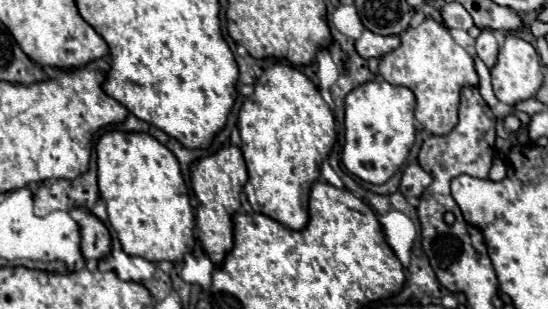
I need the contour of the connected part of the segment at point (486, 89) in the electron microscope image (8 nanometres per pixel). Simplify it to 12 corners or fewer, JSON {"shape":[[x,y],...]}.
{"shape":[[474,57],[480,75],[480,95],[490,107],[496,107],[496,97],[490,85],[488,67]]}

